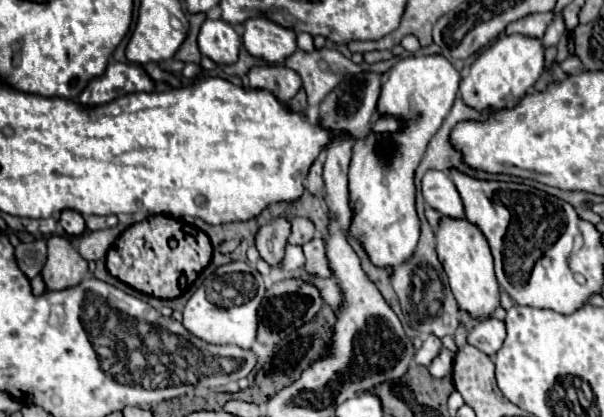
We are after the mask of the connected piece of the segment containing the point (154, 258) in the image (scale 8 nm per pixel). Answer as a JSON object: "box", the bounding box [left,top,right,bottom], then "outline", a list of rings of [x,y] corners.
{"box":[106,216,212,298],"outline":[[[148,216],[128,226],[112,244],[106,256],[106,266],[114,278],[130,288],[154,298],[178,298],[198,278],[212,260],[210,238],[192,224],[174,222],[174,218]]]}

